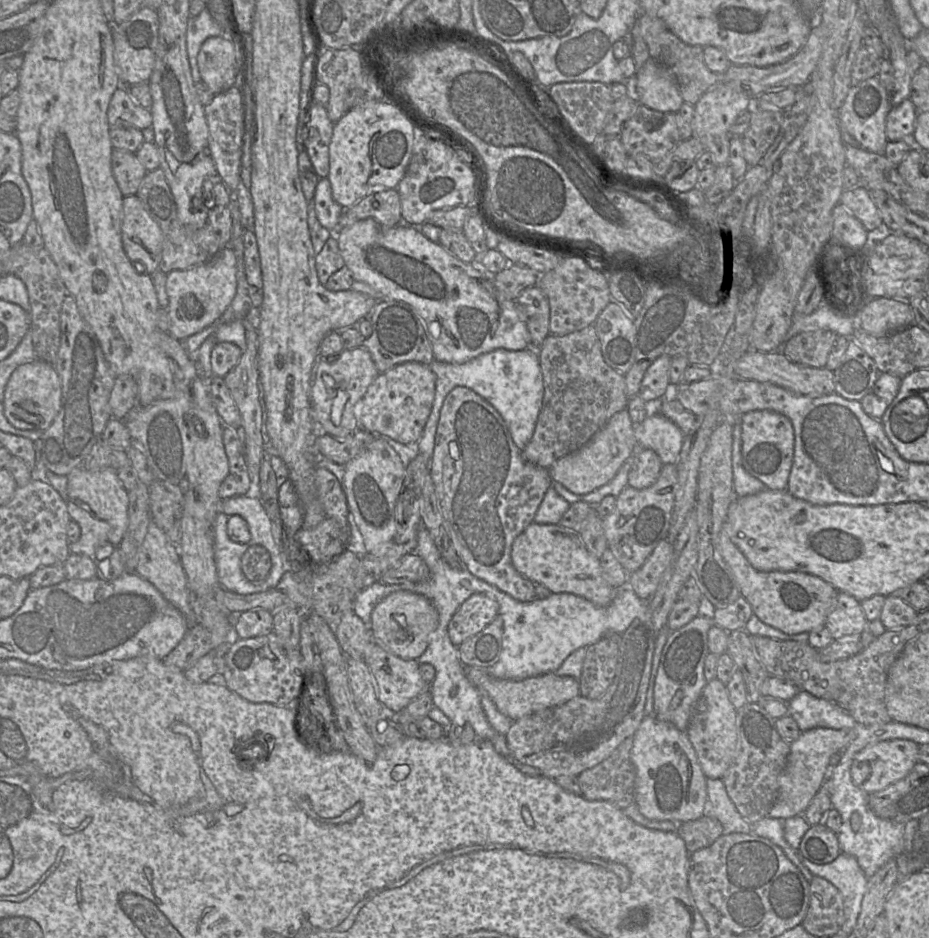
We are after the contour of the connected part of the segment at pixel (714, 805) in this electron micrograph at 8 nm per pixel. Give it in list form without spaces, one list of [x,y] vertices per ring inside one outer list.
[[[706,779],[706,813],[716,818],[722,828],[723,834],[752,833],[751,824],[737,811],[735,805],[727,795],[726,788],[721,779]]]

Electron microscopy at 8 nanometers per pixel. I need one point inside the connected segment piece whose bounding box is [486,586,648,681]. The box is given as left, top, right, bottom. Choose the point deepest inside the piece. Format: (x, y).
(541, 634)

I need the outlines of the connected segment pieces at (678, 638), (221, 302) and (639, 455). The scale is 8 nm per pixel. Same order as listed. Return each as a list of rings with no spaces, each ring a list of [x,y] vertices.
[[[697,615],[678,630],[670,631],[662,650],[653,691],[654,716],[683,732],[686,732],[692,708],[706,685],[704,661],[710,653],[708,631],[713,625],[713,619]]]
[[[225,246],[204,264],[185,270],[172,270],[166,279],[166,309],[170,319],[168,333],[178,340],[185,340],[216,323],[230,306],[236,290],[237,258],[230,246]]]
[[[637,448],[632,455],[628,486],[641,490],[652,486],[659,478],[663,463],[652,449]]]

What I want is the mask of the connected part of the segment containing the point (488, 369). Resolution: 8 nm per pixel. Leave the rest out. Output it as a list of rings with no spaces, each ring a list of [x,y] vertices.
[[[530,346],[524,350],[498,348],[462,364],[434,359],[430,368],[436,375],[436,388],[431,413],[422,436],[416,443],[419,454],[431,459],[443,402],[448,393],[457,386],[468,387],[487,400],[506,422],[516,446],[521,451],[526,447],[533,436],[544,397],[540,360],[533,347]]]

